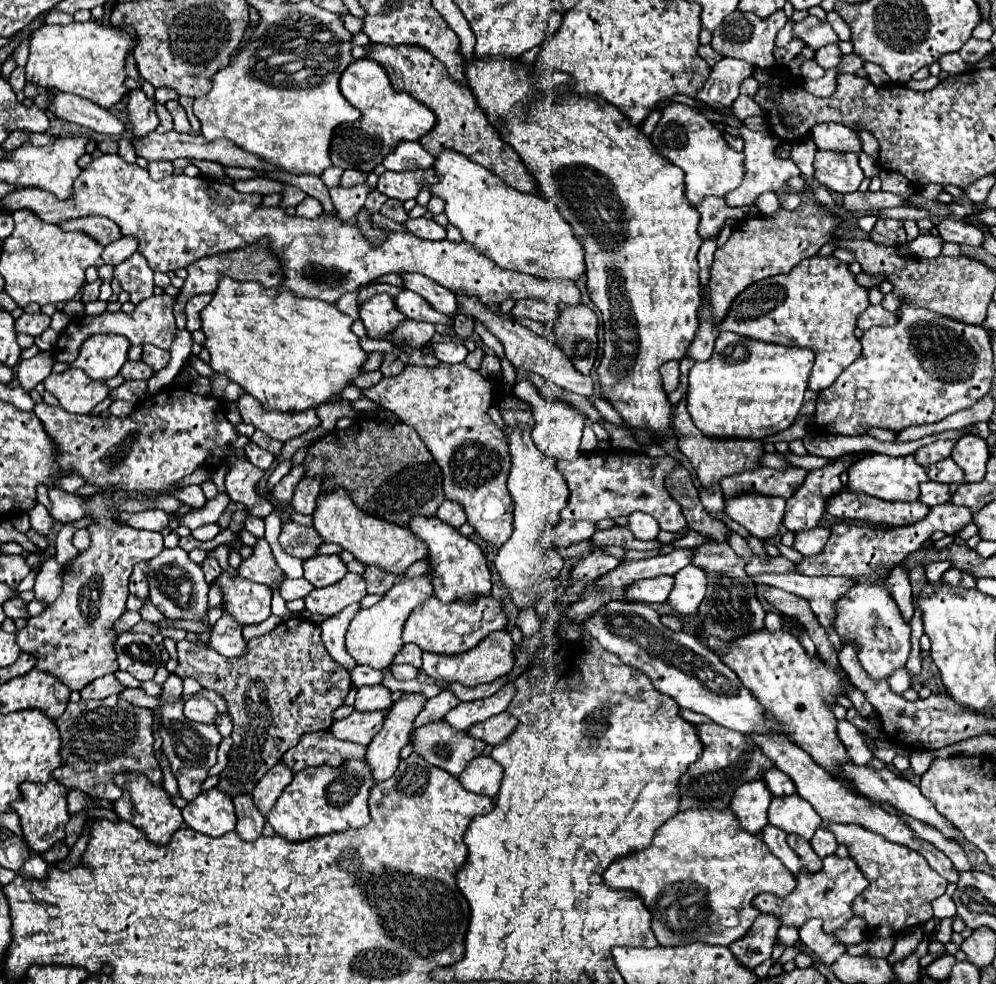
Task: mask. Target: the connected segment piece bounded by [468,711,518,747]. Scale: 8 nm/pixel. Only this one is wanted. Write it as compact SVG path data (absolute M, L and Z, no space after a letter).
M504 711L504 713L498 713L494 717L486 719L484 723L474 725L468 731L468 735L474 739L482 739L484 743L496 747L502 741L506 741L516 731L516 727L518 727L518 719L514 719L508 711Z

